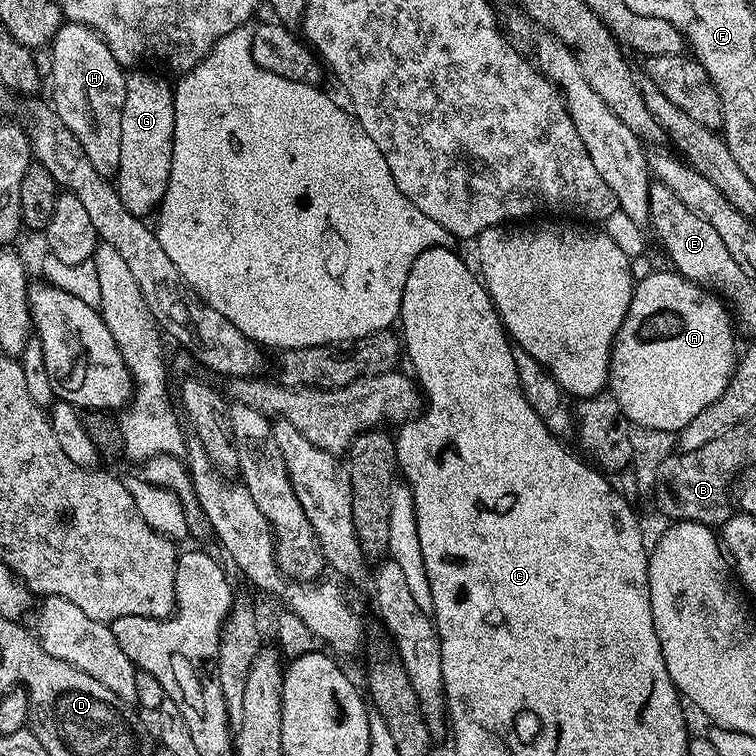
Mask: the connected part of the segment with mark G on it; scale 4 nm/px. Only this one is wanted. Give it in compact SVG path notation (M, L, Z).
M132 70L127 73L126 98L122 106L122 158L118 158L118 170L114 177L116 193L122 198L122 206L130 210L130 214L148 218L159 209L170 182L170 166L172 165L172 143L174 142L174 88L171 83L159 80L156 76L144 72L148 70Z

